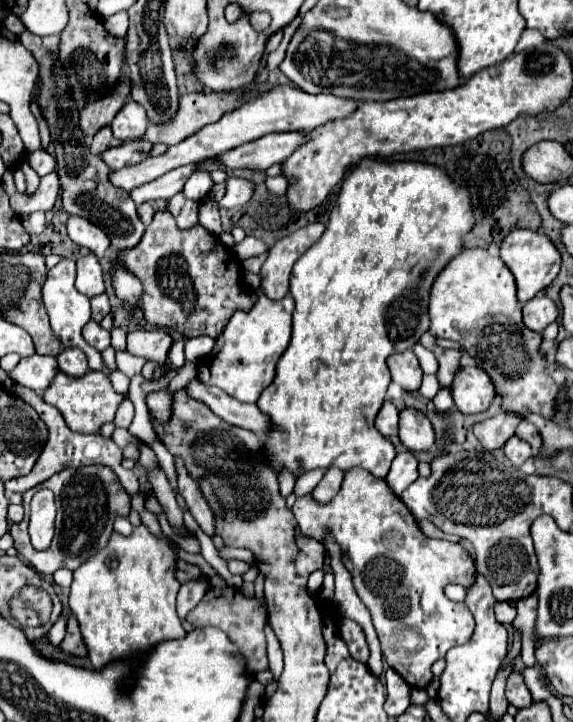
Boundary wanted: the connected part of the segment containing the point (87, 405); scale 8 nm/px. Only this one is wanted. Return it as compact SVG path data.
M59 372L55 376L55 380L51 382L51 386L45 390L45 396L43 400L51 406L55 406L67 426L73 430L73 432L79 432L79 434L97 434L101 430L103 424L107 422L113 422L115 418L115 412L119 408L119 404L123 402L123 394L117 394L109 382L109 376L105 372L87 372L83 374L81 378L71 378L71 376L65 376L63 372Z

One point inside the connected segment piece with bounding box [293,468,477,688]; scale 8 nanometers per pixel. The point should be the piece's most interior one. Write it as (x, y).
(399, 574)

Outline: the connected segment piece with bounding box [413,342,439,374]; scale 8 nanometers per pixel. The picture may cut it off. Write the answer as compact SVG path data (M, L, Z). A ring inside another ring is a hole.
M419 342L413 346L413 352L415 352L415 356L419 358L421 368L423 368L425 374L437 374L439 362L437 362L437 358L433 356L433 352L429 352L429 350L427 350L423 344L419 344Z

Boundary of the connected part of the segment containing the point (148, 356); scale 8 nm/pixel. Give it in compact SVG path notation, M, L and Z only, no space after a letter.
M135 330L127 334L127 352L141 356L147 362L165 364L171 336L165 330Z

